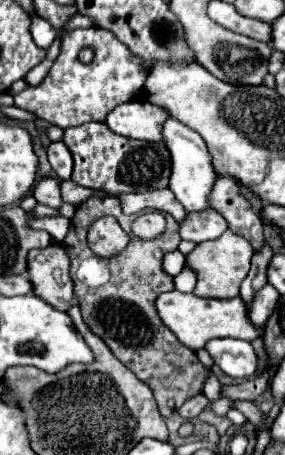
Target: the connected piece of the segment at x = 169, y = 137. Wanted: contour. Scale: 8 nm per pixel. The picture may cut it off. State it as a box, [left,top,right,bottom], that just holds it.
[163,119,217,211]

